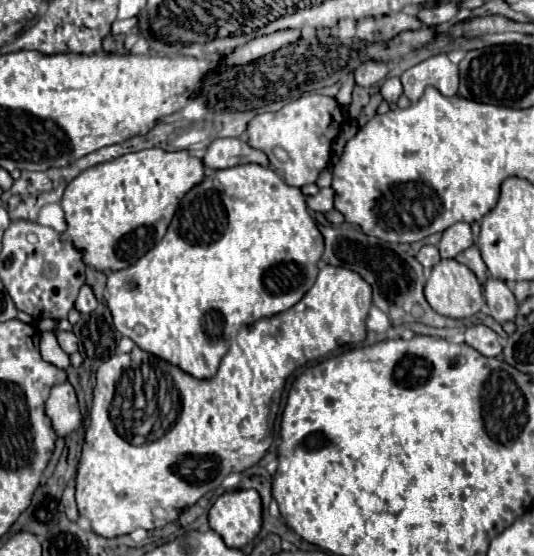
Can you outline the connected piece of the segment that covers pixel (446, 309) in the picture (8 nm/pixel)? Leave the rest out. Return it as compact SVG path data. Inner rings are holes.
M441 260L437 266L433 266L431 276L425 284L425 298L437 314L449 316L449 318L473 316L481 310L481 306L485 302L483 300L483 288L477 282L475 274L465 264L459 264L457 260Z

